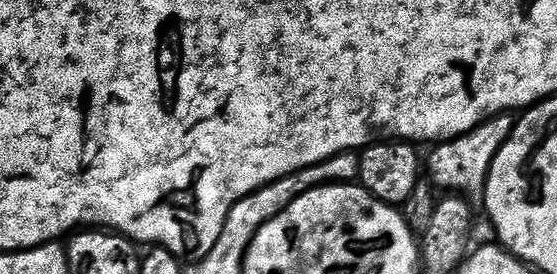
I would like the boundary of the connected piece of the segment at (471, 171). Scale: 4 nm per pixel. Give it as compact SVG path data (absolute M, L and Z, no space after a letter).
M503 113L487 119L477 129L459 139L439 142L431 150L435 151L431 153L430 159L428 155L428 175L435 188L442 190L443 187L446 193L461 193L471 201L481 200L486 194L486 178L490 175L492 161L504 141L508 141L515 122L513 114Z

